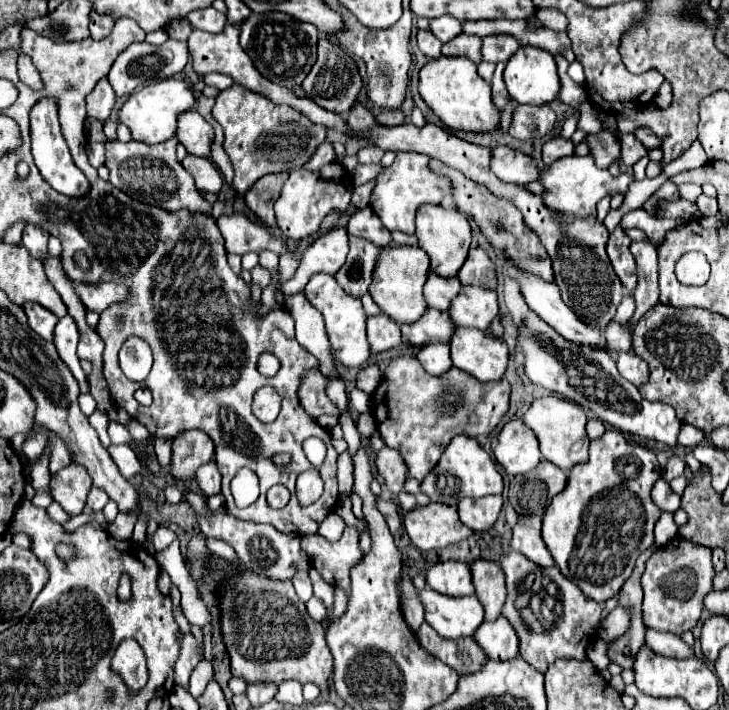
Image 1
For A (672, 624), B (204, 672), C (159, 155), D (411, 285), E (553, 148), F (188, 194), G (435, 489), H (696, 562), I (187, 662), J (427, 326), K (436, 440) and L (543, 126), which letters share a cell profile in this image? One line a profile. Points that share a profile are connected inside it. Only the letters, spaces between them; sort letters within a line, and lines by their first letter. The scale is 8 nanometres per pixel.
A H
B
C F
D
E
G
I
J
K
L

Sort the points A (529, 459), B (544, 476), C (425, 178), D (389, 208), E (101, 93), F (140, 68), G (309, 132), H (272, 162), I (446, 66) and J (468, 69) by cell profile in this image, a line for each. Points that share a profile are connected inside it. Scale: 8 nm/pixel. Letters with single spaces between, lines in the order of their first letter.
A
B
C D
E
F
G H
I J

